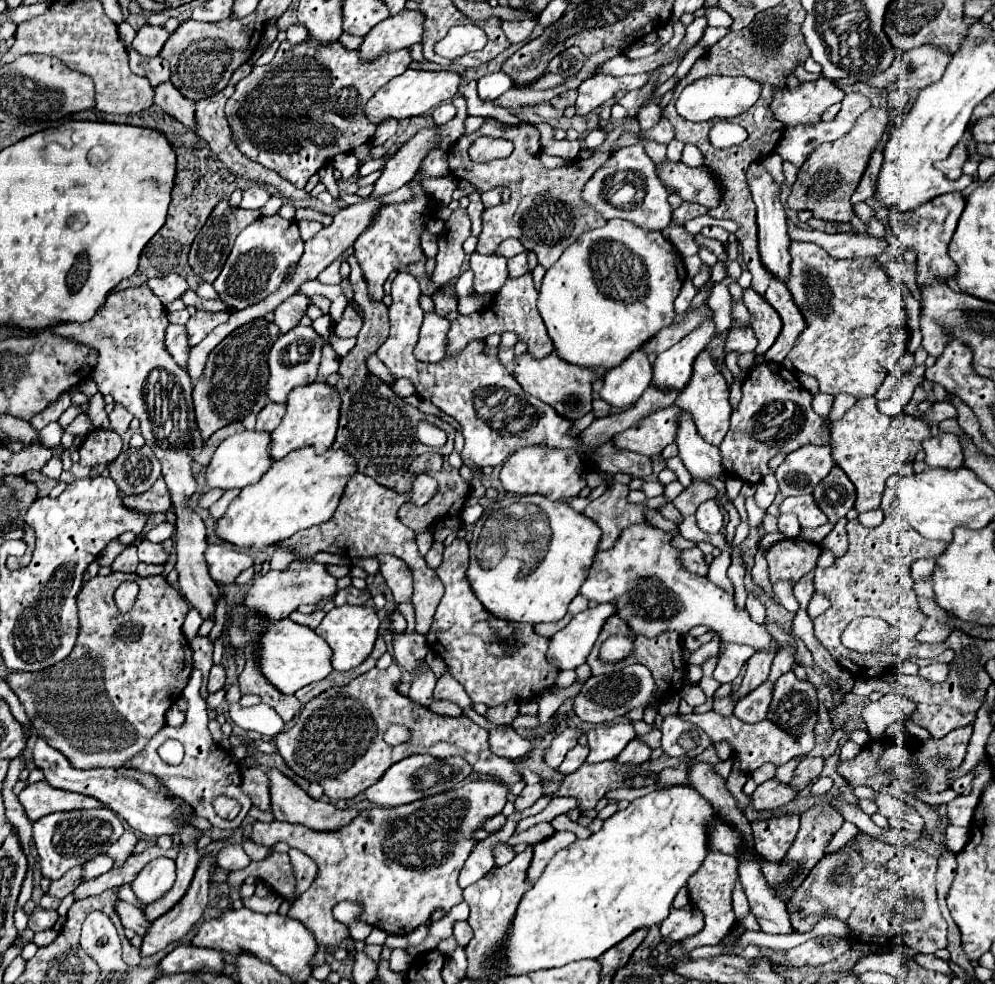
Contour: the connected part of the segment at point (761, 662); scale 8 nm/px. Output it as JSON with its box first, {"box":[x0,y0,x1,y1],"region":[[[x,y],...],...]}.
{"box":[733,649,775,701],"region":[[[769,649],[769,651],[757,651],[745,665],[745,679],[739,687],[739,691],[735,693],[733,701],[741,699],[743,695],[747,695],[749,691],[753,691],[755,687],[759,687],[763,681],[767,681],[769,677],[769,671],[771,671],[771,661],[775,657],[775,651]]]}

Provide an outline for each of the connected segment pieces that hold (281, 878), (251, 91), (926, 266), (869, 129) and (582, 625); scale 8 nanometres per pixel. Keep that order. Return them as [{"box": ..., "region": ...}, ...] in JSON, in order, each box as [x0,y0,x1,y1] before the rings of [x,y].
[{"box":[227,853,295,897],"region":[[[269,853],[263,861],[251,861],[245,869],[231,871],[227,875],[227,885],[241,885],[251,875],[281,897],[289,897],[295,889],[295,877],[287,853]]]},{"box":[225,39,409,189],"region":[[[309,39],[299,45],[283,41],[273,61],[269,65],[255,65],[251,73],[235,85],[235,93],[227,99],[225,115],[233,129],[233,141],[243,155],[267,169],[277,171],[283,179],[303,189],[311,175],[315,175],[321,167],[333,163],[335,155],[349,153],[373,139],[377,125],[367,119],[365,105],[379,87],[383,87],[395,75],[401,75],[409,63],[409,49],[383,53],[375,61],[365,61],[361,59],[359,49],[349,51],[339,41],[331,41],[329,45]]]},{"box":[889,193,965,287],"region":[[[945,193],[927,201],[923,207],[907,211],[907,213],[900,213],[895,208],[889,210],[889,224],[893,234],[905,247],[917,249],[916,283],[918,287],[925,287],[936,278],[946,282],[949,277],[956,274],[958,267],[947,255],[947,245],[957,227],[957,219],[961,217],[963,207],[965,207],[965,199],[961,193]]]},{"box":[787,105,889,221],"region":[[[873,105],[863,115],[859,115],[859,119],[855,121],[853,129],[847,135],[843,135],[841,139],[837,139],[833,143],[819,145],[807,157],[803,167],[799,169],[797,181],[791,189],[787,205],[795,211],[809,209],[809,211],[813,211],[813,217],[817,217],[817,219],[851,221],[851,217],[855,217],[855,211],[853,211],[853,205],[849,203],[849,199],[855,193],[855,189],[867,169],[871,153],[875,151],[877,143],[881,141],[887,121],[889,121],[887,109]]]},{"box":[547,603,615,669],"region":[[[613,603],[597,605],[595,609],[585,609],[577,617],[571,619],[567,627],[557,631],[551,637],[551,645],[547,651],[547,659],[553,661],[559,669],[577,669],[587,661],[603,623],[615,613]]]}]

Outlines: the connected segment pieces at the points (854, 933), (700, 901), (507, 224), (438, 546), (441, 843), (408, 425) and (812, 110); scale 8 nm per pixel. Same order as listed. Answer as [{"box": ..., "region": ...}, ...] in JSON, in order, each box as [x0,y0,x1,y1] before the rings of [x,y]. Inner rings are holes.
[{"box":[787,833,947,953],"region":[[[859,833],[837,853],[823,855],[823,859],[811,869],[807,879],[797,887],[791,901],[787,903],[793,931],[807,933],[823,917],[837,917],[849,927],[851,941],[857,939],[859,943],[879,943],[881,947],[885,947],[893,941],[895,935],[907,933],[909,927],[909,943],[915,943],[915,937],[921,937],[921,943],[917,943],[917,947],[921,947],[921,953],[935,953],[937,949],[943,949],[947,945],[947,923],[941,917],[935,895],[935,863],[937,859],[923,849],[911,845],[895,847],[877,841],[867,833]],[[903,895],[909,901],[921,901],[925,905],[921,919],[903,921],[903,917],[897,915],[895,905]]]},{"box":[680,851,738,953],"region":[[[709,851],[703,869],[699,869],[687,883],[689,899],[695,907],[703,911],[705,917],[705,927],[701,933],[686,938],[680,942],[682,949],[689,953],[697,946],[716,945],[723,937],[729,933],[729,927],[735,925],[735,913],[732,907],[732,893],[735,881],[738,878],[738,861],[733,859],[733,855],[725,855],[719,851]]]},{"box":[451,117,609,269],"region":[[[487,117],[485,123],[475,133],[461,137],[451,147],[451,173],[457,179],[469,179],[479,189],[491,189],[491,187],[503,185],[510,188],[512,192],[511,201],[483,211],[483,231],[479,235],[477,253],[491,255],[491,253],[495,253],[495,249],[499,247],[501,241],[515,237],[529,251],[535,251],[539,263],[547,269],[561,257],[561,253],[581,233],[603,227],[607,223],[597,211],[591,211],[591,207],[587,207],[579,199],[579,191],[583,189],[583,183],[607,161],[609,153],[593,151],[593,155],[581,163],[571,163],[567,167],[549,171],[549,169],[545,169],[539,159],[539,139],[539,129],[533,123],[507,125],[507,123],[501,123],[499,119]],[[477,135],[495,135],[495,137],[509,139],[515,145],[515,151],[505,159],[497,159],[497,161],[489,161],[489,163],[475,163],[469,159],[469,155],[467,155],[469,147],[465,147],[465,143],[473,143]],[[516,183],[522,183],[522,186],[511,186]]]},{"box":[425,543,443,569],"region":[[[433,543],[429,553],[425,555],[425,561],[431,569],[437,569],[441,565],[441,555],[443,555],[443,543]]]},{"box":[249,779,509,947],"region":[[[477,779],[463,787],[455,787],[451,791],[415,803],[407,803],[403,807],[391,807],[391,809],[377,807],[377,809],[363,811],[349,825],[337,831],[313,831],[305,825],[285,823],[285,821],[273,821],[273,823],[255,821],[249,837],[255,843],[263,843],[267,847],[275,845],[277,841],[283,841],[289,847],[303,851],[317,863],[319,873],[313,885],[291,903],[287,915],[291,919],[299,919],[301,923],[305,923],[305,927],[313,931],[313,935],[321,945],[337,947],[341,945],[341,941],[349,937],[349,927],[339,923],[331,913],[333,905],[337,905],[339,901],[361,903],[359,919],[391,935],[409,935],[419,925],[425,925],[435,909],[449,911],[453,905],[461,903],[463,891],[457,883],[457,877],[475,845],[475,841],[471,841],[473,831],[477,831],[487,817],[501,813],[501,809],[507,803],[507,795],[509,795],[509,787],[505,783],[495,779]]]},{"box":[333,255,455,491],"region":[[[349,255],[347,263],[351,265],[349,281],[351,281],[351,287],[353,287],[353,299],[361,307],[365,321],[363,321],[363,327],[357,335],[355,347],[341,359],[341,367],[339,367],[341,381],[335,387],[339,389],[339,393],[343,393],[343,407],[341,407],[339,429],[337,429],[337,439],[333,443],[333,449],[343,447],[343,449],[351,451],[351,455],[355,455],[355,459],[357,459],[357,469],[361,473],[373,477],[381,485],[387,485],[389,489],[403,491],[403,487],[405,487],[403,473],[417,455],[421,455],[425,451],[439,451],[441,455],[449,457],[449,453],[453,451],[455,429],[451,425],[447,425],[447,451],[445,451],[445,447],[435,449],[435,447],[423,445],[415,437],[415,427],[421,419],[437,423],[437,417],[427,415],[427,413],[419,411],[417,407],[409,405],[407,401],[397,397],[391,391],[389,385],[373,385],[373,383],[367,381],[365,359],[367,359],[367,355],[375,353],[383,345],[383,341],[387,339],[387,331],[389,331],[387,307],[385,307],[383,301],[375,301],[375,299],[369,297],[367,281],[363,277],[363,271],[361,271],[361,265],[359,265],[357,257]]]},{"box":[770,79,845,127],"region":[[[829,79],[801,83],[799,89],[779,89],[770,107],[785,127],[797,123],[815,123],[819,115],[833,103],[843,101],[845,93]]]}]

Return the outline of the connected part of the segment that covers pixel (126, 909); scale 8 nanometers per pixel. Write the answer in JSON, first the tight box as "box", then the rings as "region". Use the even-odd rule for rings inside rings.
{"box":[115,901,151,937],"region":[[[121,901],[121,903],[115,905],[115,907],[117,907],[117,913],[119,913],[119,917],[121,917],[123,927],[133,929],[139,937],[145,937],[145,935],[147,935],[149,927],[151,927],[151,921],[145,919],[145,915],[143,915],[143,911],[141,911],[139,907],[129,905],[129,903],[125,903],[125,901]]]}

